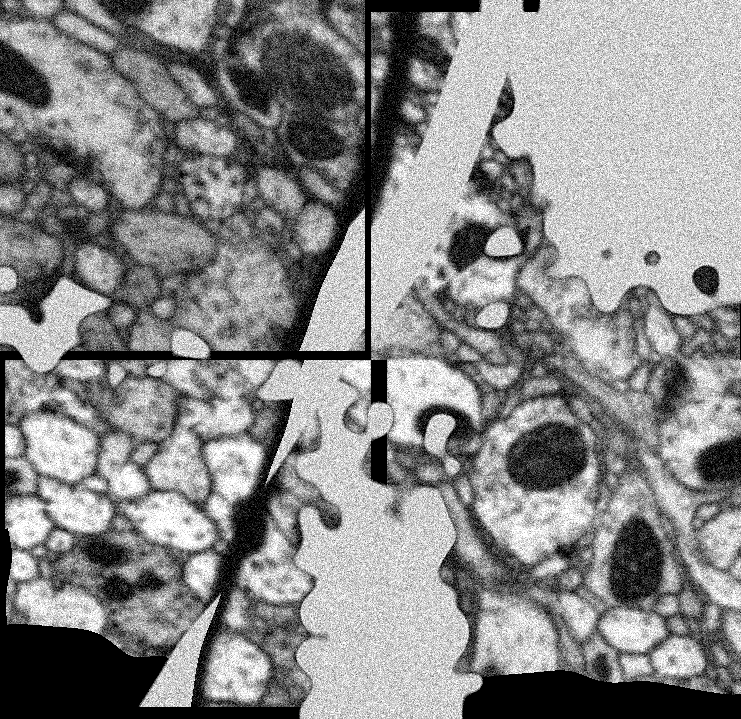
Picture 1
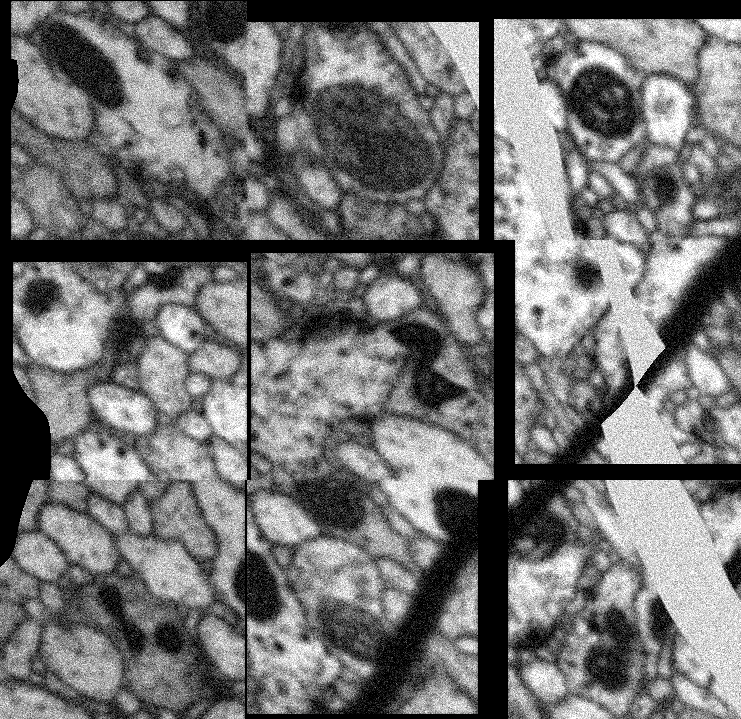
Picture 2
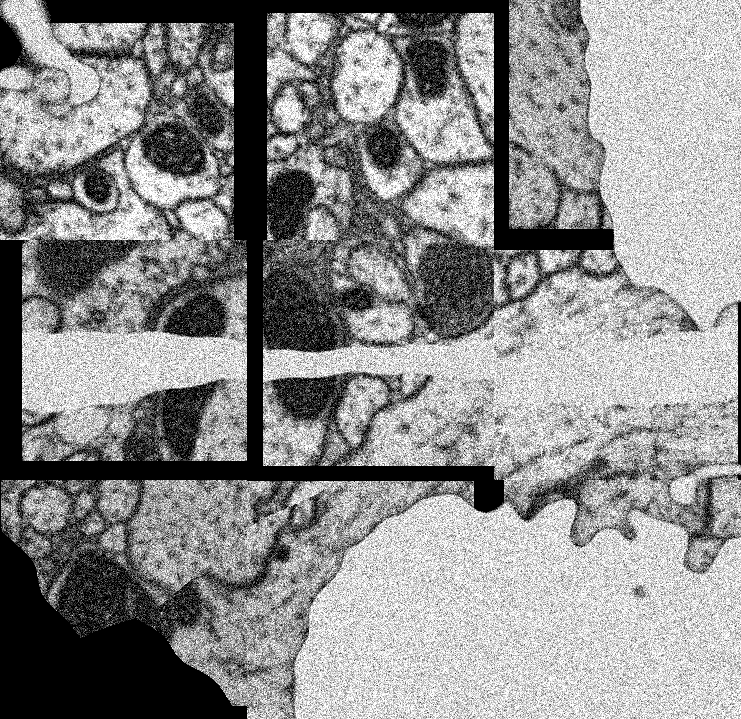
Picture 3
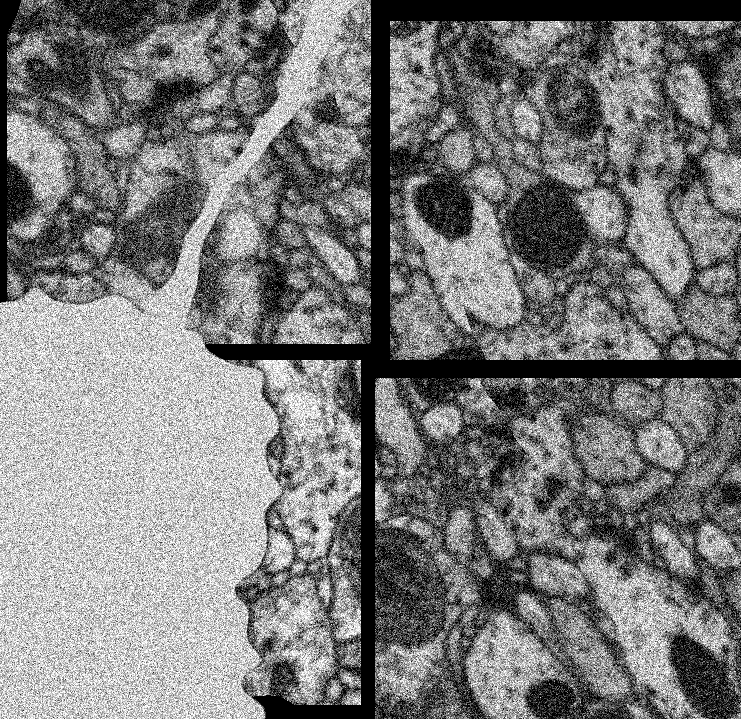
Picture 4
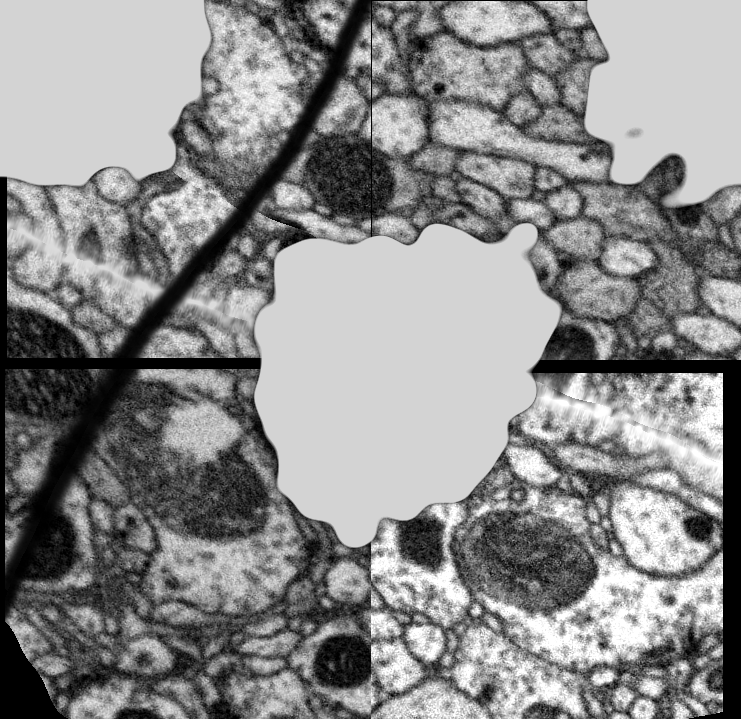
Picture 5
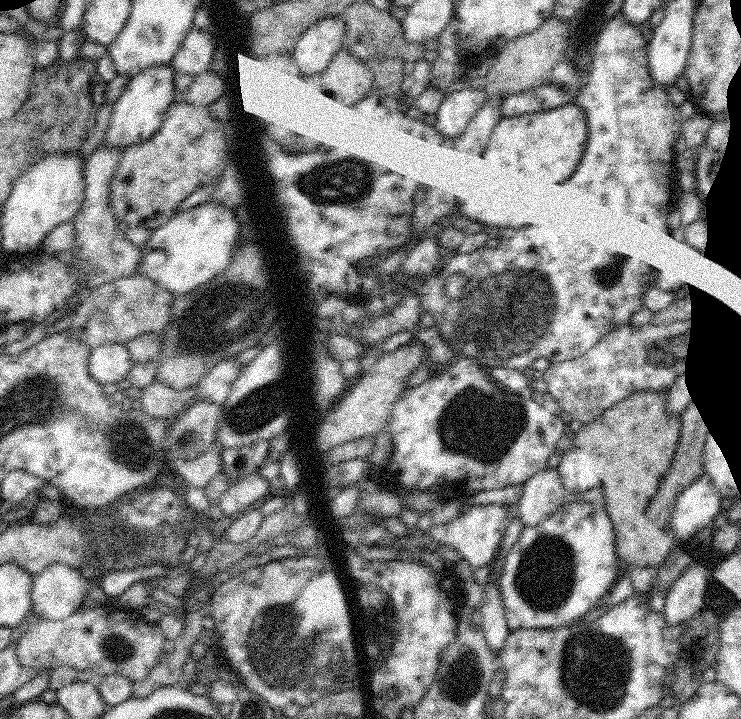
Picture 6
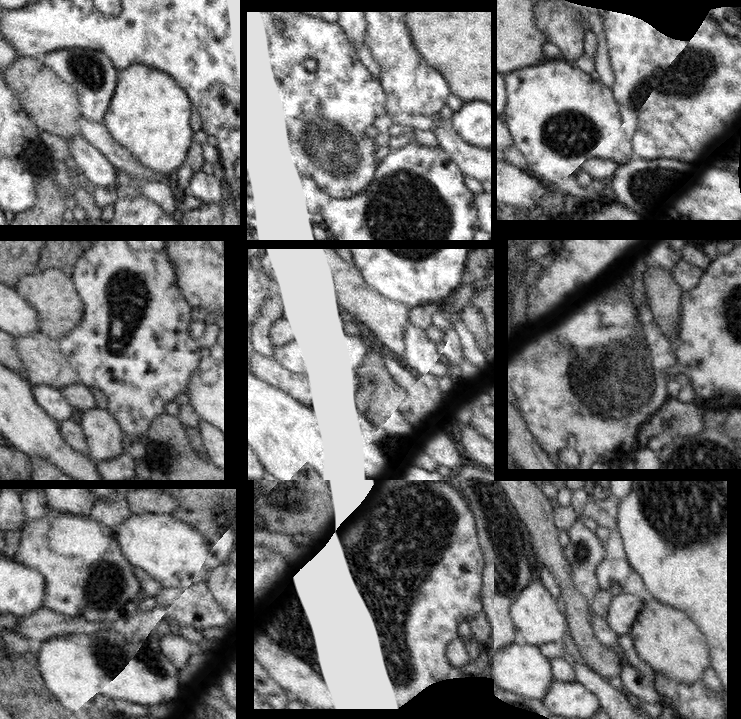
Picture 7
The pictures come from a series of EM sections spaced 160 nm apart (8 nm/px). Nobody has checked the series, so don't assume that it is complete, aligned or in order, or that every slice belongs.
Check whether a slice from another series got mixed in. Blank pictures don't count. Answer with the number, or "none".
3

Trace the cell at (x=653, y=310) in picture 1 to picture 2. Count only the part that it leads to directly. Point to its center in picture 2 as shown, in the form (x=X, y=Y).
(x=708, y=379)

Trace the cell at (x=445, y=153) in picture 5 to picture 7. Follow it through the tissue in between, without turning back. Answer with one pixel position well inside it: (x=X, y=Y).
(x=148, y=500)

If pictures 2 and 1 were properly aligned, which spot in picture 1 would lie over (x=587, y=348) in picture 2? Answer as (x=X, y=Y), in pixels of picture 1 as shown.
(x=516, y=296)

